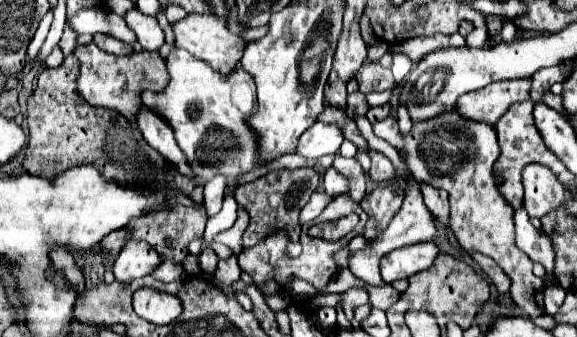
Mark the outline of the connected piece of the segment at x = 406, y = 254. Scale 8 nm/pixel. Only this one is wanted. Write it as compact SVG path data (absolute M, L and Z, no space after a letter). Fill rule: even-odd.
M431 241L417 243L411 247L401 247L399 251L391 251L391 255L383 257L381 279L385 283L393 283L397 279L409 279L411 275L431 267L437 253L439 253L439 249Z

